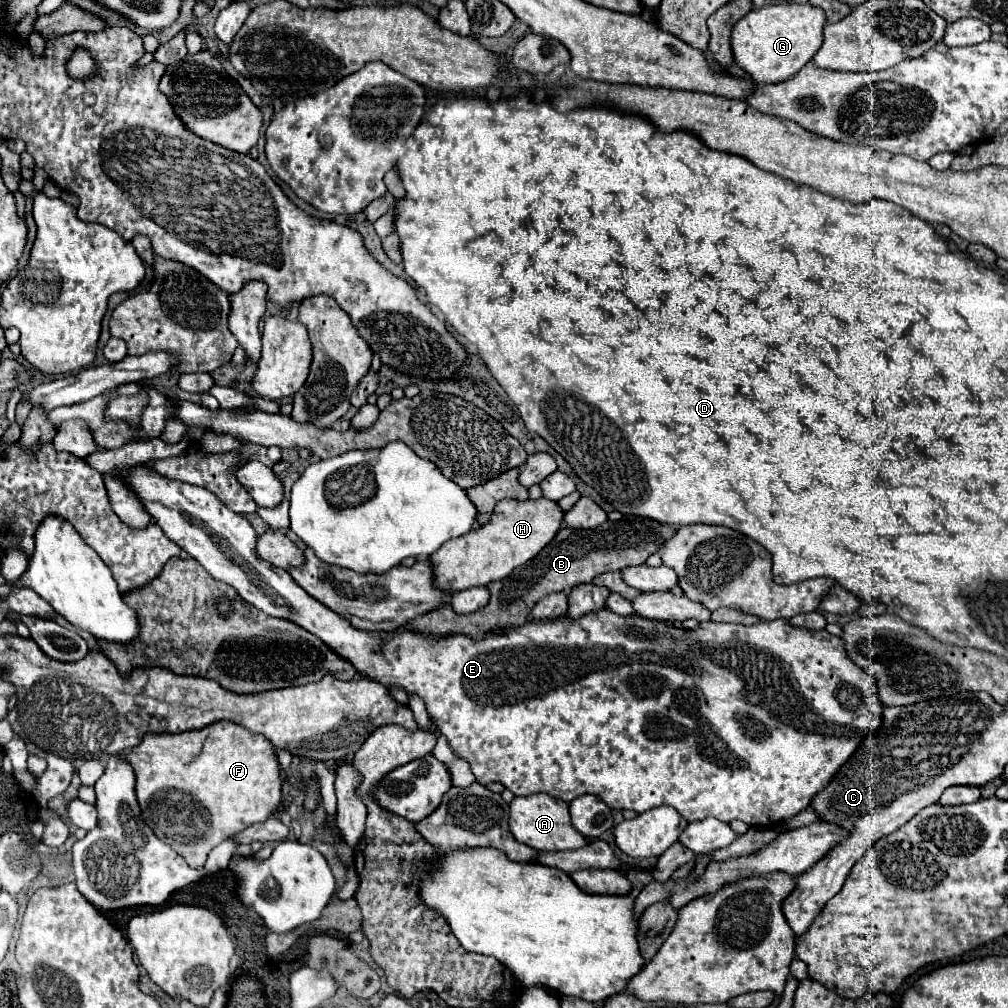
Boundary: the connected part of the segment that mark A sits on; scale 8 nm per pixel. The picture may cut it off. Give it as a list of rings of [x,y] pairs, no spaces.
[[[547,793],[515,797],[511,801],[509,829],[519,843],[525,843],[539,851],[573,851],[573,849],[581,849],[581,847],[589,845],[589,839],[579,835],[579,831],[575,831],[575,827],[571,827],[569,805]]]

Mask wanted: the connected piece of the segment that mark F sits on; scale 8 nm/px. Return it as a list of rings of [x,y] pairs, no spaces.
[[[219,721],[199,731],[183,731],[175,735],[159,733],[145,737],[147,739],[143,739],[141,745],[125,753],[137,775],[135,791],[141,805],[141,817],[153,829],[153,833],[171,845],[171,849],[177,851],[191,867],[201,867],[207,861],[209,851],[221,841],[241,833],[253,823],[269,819],[277,811],[281,803],[283,777],[275,749],[271,743],[267,743],[267,739],[263,739],[263,735],[249,733],[231,721]]]

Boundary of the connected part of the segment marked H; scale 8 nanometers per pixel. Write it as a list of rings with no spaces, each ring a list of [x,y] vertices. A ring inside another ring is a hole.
[[[503,499],[495,505],[487,525],[471,529],[471,533],[459,539],[451,539],[435,555],[431,555],[431,561],[435,563],[435,585],[453,593],[471,587],[485,587],[493,581],[505,579],[515,567],[539,555],[539,551],[543,551],[543,547],[555,539],[561,523],[563,509],[551,499]]]

